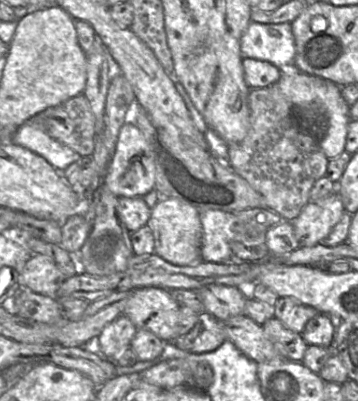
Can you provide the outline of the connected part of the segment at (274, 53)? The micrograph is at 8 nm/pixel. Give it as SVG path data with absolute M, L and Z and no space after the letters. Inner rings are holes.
M251 22L240 40L243 58L267 61L281 70L294 69L295 40L291 23Z

